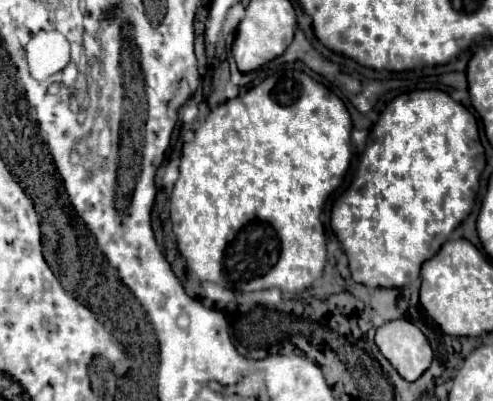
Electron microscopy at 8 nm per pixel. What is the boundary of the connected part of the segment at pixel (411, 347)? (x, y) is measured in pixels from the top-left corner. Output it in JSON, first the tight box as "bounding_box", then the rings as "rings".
{"bounding_box":[375,319,433,381],"rings":[[[405,319],[377,329],[375,343],[405,381],[417,381],[433,361],[433,349],[417,325]]]}

